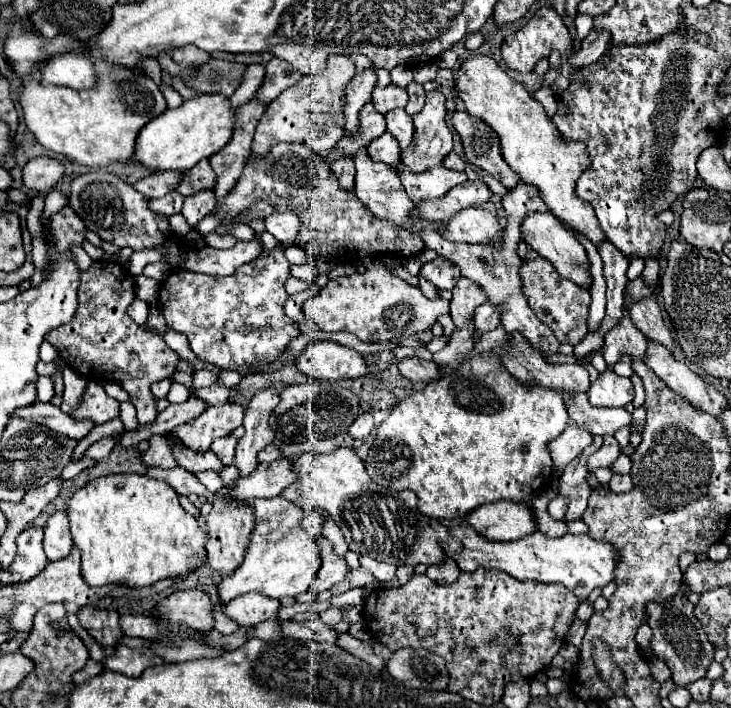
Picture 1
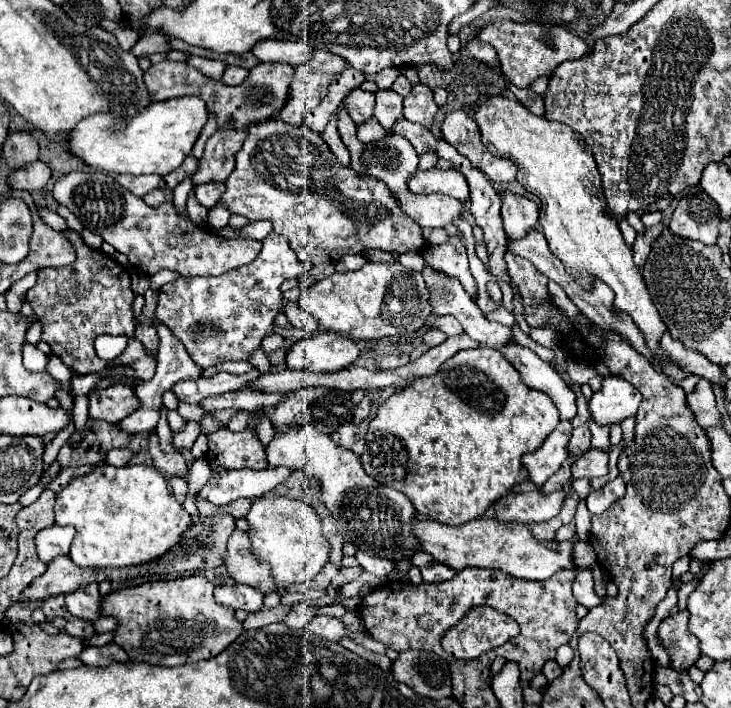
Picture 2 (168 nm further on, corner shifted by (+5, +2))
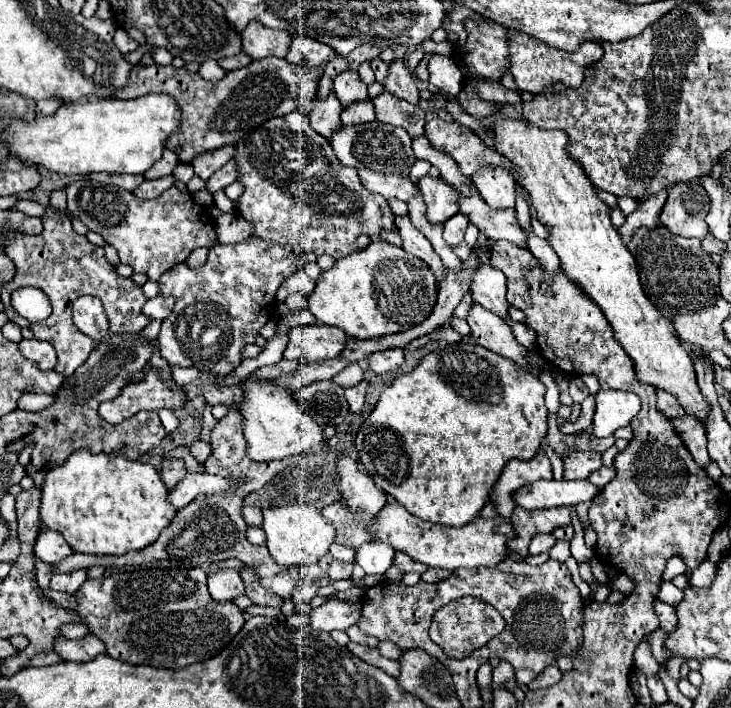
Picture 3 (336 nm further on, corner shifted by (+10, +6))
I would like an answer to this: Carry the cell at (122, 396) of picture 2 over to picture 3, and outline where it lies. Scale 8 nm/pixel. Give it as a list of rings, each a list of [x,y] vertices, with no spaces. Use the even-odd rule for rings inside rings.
[[[150,369],[144,373],[144,377],[138,383],[126,385],[120,393],[120,397],[112,401],[104,401],[98,407],[98,415],[118,425],[124,419],[130,419],[138,411],[160,411],[160,409],[182,409],[186,403],[186,391],[180,385],[166,385],[160,377],[158,369]]]

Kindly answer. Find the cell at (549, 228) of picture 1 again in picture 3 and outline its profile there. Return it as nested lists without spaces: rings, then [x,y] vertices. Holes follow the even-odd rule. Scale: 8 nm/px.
[[[484,167],[472,175],[474,187],[492,209],[514,209],[514,177],[502,167]]]

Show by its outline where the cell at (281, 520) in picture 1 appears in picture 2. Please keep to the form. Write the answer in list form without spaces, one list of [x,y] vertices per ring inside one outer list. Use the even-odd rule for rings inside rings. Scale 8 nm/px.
[[[257,497],[251,501],[247,523],[251,553],[257,561],[271,565],[271,577],[277,591],[313,579],[329,559],[329,543],[321,535],[319,517],[303,501],[287,497]]]

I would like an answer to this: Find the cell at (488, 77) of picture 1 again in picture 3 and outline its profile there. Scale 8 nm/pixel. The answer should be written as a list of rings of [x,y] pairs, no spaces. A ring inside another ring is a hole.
[[[510,119],[496,123],[492,133],[496,151],[514,163],[514,179],[530,193],[538,221],[548,227],[548,241],[560,257],[562,271],[602,309],[614,329],[616,341],[624,347],[628,357],[632,357],[636,379],[672,393],[686,415],[704,423],[710,405],[696,383],[692,357],[678,339],[672,321],[660,315],[654,303],[646,299],[636,263],[610,223],[610,207],[596,197],[596,187],[588,181],[584,171],[568,159],[566,133],[560,129],[538,129],[528,121]]]

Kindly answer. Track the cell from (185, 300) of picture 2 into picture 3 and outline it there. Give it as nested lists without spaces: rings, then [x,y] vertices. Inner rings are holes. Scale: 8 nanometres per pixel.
[[[248,237],[236,245],[218,243],[210,249],[210,255],[202,267],[188,267],[186,263],[176,265],[164,277],[160,277],[160,293],[170,293],[176,297],[176,305],[172,313],[162,321],[162,329],[158,333],[158,349],[160,355],[168,361],[172,377],[176,385],[190,385],[202,379],[216,379],[220,375],[232,373],[234,367],[240,365],[240,351],[244,345],[254,343],[258,331],[270,319],[270,303],[274,303],[276,291],[280,283],[296,271],[300,257],[294,255],[288,245],[268,245],[268,241],[260,241],[258,237]]]

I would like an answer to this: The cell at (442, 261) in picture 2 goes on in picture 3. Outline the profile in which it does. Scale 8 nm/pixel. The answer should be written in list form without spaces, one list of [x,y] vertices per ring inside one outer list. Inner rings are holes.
[[[462,213],[454,215],[452,219],[448,219],[444,223],[444,241],[452,247],[452,245],[458,245],[462,239],[464,239],[464,233],[466,233],[466,227],[468,227],[470,219]]]

